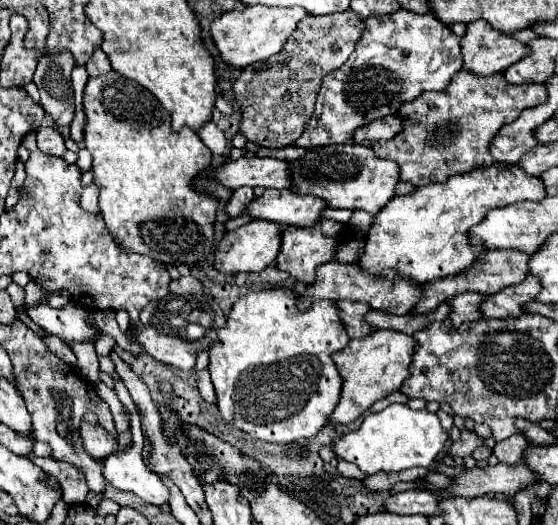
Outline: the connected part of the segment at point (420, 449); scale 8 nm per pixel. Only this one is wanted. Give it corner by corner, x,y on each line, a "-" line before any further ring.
392,404
378,414
368,414
356,432
340,436
334,440
332,448
338,460
352,462
366,474
400,472
414,466
432,466
448,438
450,434
440,426
436,414
428,410
412,410
406,404

